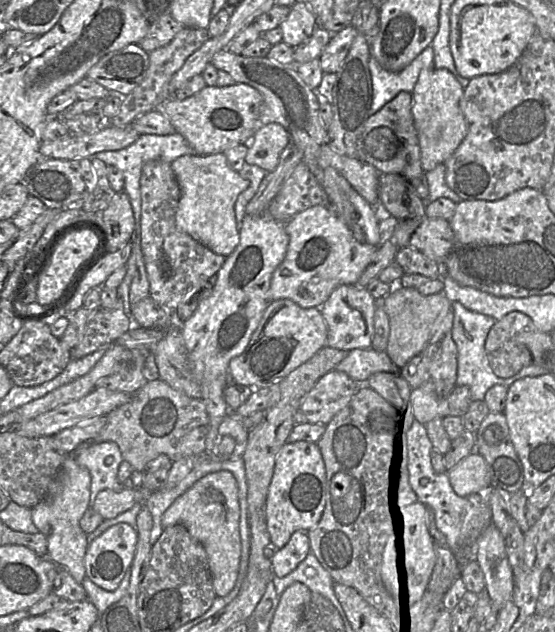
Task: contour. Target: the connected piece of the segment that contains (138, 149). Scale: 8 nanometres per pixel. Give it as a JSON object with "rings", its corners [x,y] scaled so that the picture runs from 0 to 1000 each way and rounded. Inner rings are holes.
{"rings":[[[314,209],[306,214],[276,214],[259,212],[252,214],[249,220],[227,234],[211,239],[187,239],[169,245],[169,250],[180,252],[193,261],[211,264],[223,278],[223,304],[231,309],[241,339],[241,366],[236,375],[236,397],[238,384],[254,384],[252,369],[252,345],[254,345],[254,301],[252,301],[252,278],[256,274],[258,261],[272,253],[290,253],[308,258],[328,245],[357,245],[348,234],[339,228],[333,218]]]}

